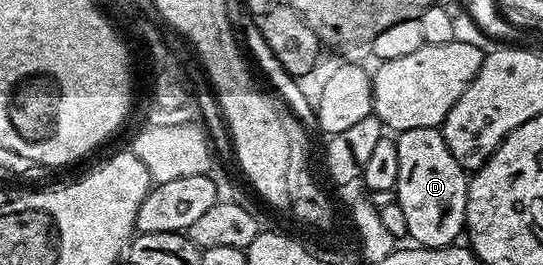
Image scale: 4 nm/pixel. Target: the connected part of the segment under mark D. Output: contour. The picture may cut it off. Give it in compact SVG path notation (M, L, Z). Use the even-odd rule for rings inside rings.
M415 127L396 134L395 140L399 151L397 205L403 207L408 236L427 249L442 249L444 245L454 244L465 229L469 190L466 170L461 168L455 155L451 155L440 128Z

